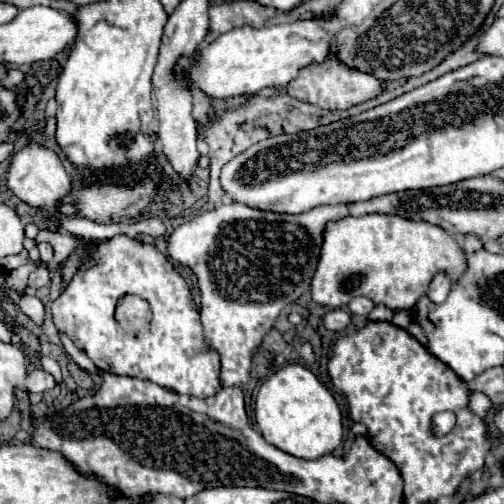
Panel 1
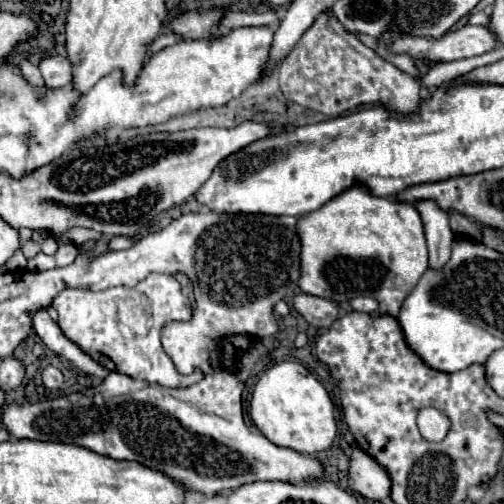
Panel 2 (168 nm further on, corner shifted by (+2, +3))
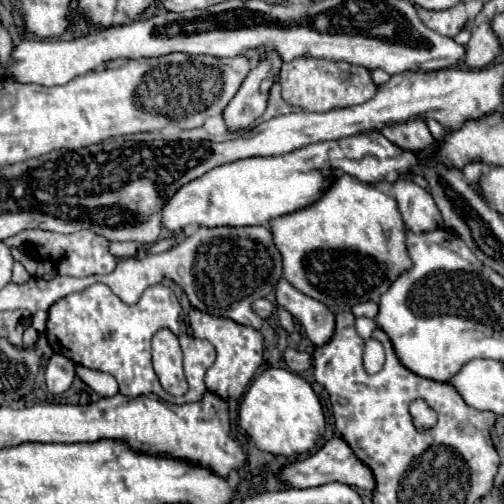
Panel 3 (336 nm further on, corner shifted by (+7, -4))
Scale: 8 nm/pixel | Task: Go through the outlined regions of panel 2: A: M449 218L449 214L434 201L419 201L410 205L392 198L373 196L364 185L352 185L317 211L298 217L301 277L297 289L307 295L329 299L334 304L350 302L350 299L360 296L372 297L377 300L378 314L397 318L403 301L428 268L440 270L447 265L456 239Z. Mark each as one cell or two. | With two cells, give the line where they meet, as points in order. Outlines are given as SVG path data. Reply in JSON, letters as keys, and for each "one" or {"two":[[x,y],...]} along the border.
{"A":{"two":[[414,205],[413,207],[421,220],[429,267]]}}

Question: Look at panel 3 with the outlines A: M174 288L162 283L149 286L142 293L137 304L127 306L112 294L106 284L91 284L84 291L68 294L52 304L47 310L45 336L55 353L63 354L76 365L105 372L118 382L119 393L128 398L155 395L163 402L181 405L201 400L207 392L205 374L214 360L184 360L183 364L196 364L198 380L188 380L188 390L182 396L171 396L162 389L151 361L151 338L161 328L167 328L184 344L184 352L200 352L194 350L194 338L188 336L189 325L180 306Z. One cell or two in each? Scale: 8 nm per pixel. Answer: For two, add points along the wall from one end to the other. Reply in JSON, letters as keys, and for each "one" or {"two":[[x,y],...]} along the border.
{"A":"one"}

